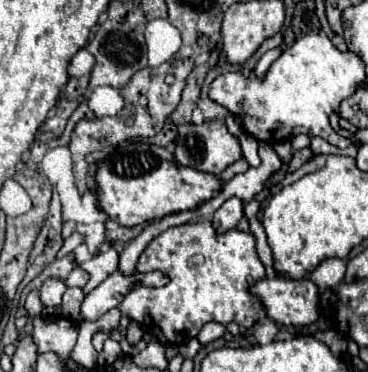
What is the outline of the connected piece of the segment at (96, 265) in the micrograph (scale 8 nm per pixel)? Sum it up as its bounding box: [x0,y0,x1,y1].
[80,248,118,295]

